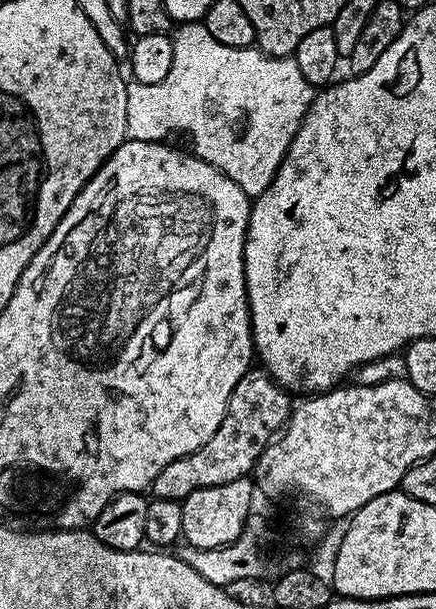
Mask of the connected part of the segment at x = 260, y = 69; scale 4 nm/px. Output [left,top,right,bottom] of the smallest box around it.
[126,21,316,199]

